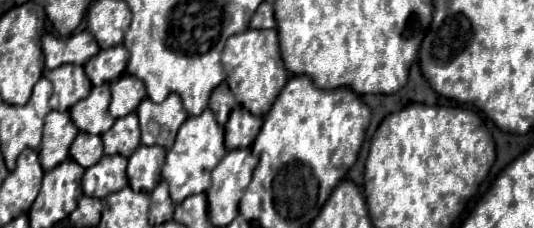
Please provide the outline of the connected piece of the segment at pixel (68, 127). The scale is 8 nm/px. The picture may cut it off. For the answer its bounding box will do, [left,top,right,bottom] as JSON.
[38,111,78,171]

